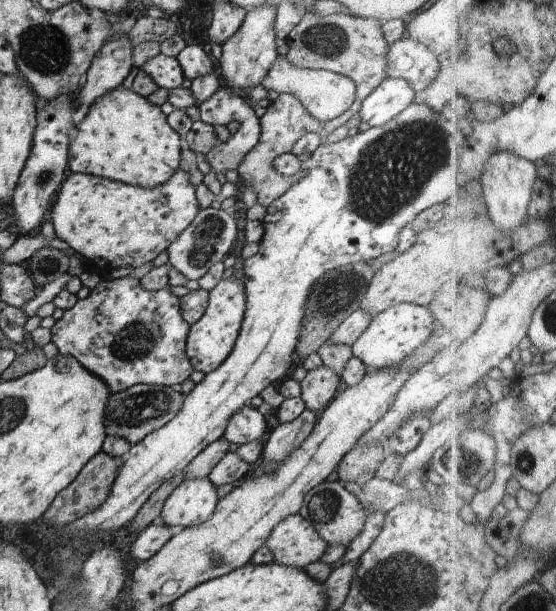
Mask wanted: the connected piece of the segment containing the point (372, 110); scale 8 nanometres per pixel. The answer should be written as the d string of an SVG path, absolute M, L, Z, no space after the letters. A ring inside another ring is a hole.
M387 76L383 83L367 96L358 112L363 123L379 127L399 115L413 104L414 100L415 92L405 79Z

